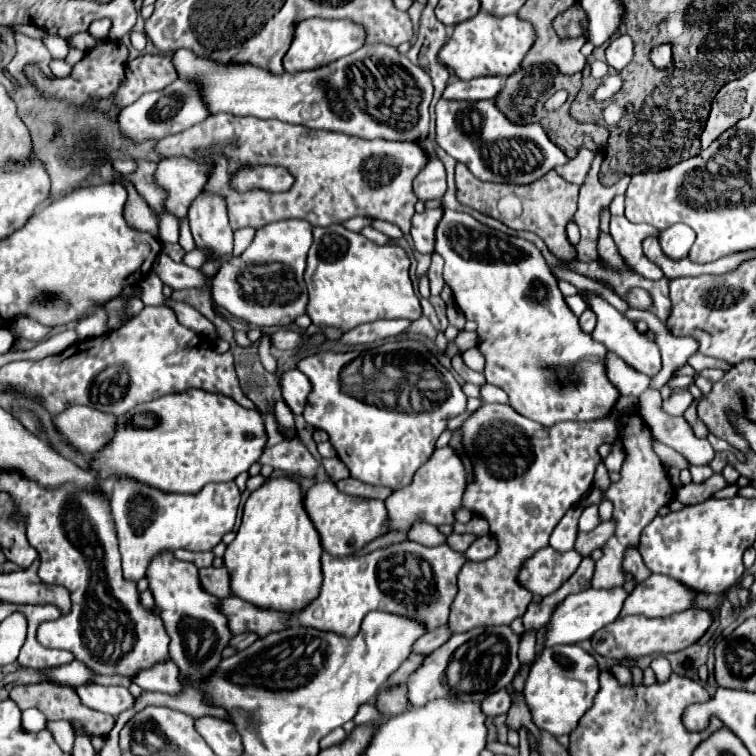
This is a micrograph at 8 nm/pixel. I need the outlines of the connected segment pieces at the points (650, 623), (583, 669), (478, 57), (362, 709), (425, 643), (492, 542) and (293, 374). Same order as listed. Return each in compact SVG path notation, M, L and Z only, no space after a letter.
M698 607L674 613L670 617L660 617L660 619L648 619L640 615L624 617L600 629L592 637L592 647L596 653L608 659L616 659L616 661L626 661L626 659L632 661L642 655L666 655L666 653L674 653L674 651L686 649L692 643L696 643L708 631L712 621L714 621L712 613L706 609L698 609Z
M578 645L546 647L530 667L524 683L524 699L532 715L532 723L554 737L568 735L576 729L580 717L592 707L598 691L598 663Z
M480 11L476 17L462 21L454 27L452 37L444 43L444 47L438 53L438 61L462 81L484 75L508 77L520 67L532 43L534 43L534 29L528 21L522 21L516 15L494 17Z
M364 703L364 705L360 705L358 707L358 713L356 713L356 717L354 717L354 723L356 725L364 725L364 723L372 723L372 721L380 721L380 711L376 709L376 705L372 705L372 703Z
M438 627L436 631L430 631L426 635L422 635L414 645L412 645L412 653L420 653L420 655L430 655L434 649L438 649L440 645L444 645L448 641L448 627Z
M484 535L484 537L478 537L470 547L468 547L468 559L470 561L482 561L482 559L488 559L496 553L496 539L492 535Z
M298 369L286 371L280 377L280 385L282 385L282 397L286 401L286 405L292 409L292 413L302 413L308 401L308 395L312 391L312 385L308 383L308 377L304 377L304 373L300 373Z

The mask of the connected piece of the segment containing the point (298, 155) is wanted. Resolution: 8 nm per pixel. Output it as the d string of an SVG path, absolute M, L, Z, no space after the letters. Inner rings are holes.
M216 113L204 119L202 123L192 125L190 129L168 135L160 139L154 147L154 151L162 159L172 157L190 157L198 163L206 163L210 167L210 177L204 185L206 193L214 193L226 199L228 215L232 215L232 229L252 227L260 229L268 223L282 221L282 219L304 219L312 225L336 225L344 223L352 217L364 215L372 219L384 219L402 229L402 233L408 237L410 231L410 219L414 215L414 203L418 201L412 193L412 179L418 175L420 165L426 163L426 153L418 143L396 143L386 139L362 139L346 133L332 133L332 131L320 131L310 129L304 125L292 125L276 119L256 119L256 117L234 117L230 113ZM244 163L262 163L262 165L282 165L290 169L294 181L294 197L288 197L288 193L268 193L268 191L250 191L250 193L236 193L230 189L228 179L232 171L236 171Z

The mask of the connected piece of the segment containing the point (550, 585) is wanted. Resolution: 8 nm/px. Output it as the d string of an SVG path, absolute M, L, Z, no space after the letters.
M544 547L534 559L528 559L520 571L520 583L528 587L532 593L546 597L556 591L580 565L582 555L576 549L556 551L552 547Z

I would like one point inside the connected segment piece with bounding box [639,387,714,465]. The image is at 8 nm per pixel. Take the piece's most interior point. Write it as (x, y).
(675, 432)

